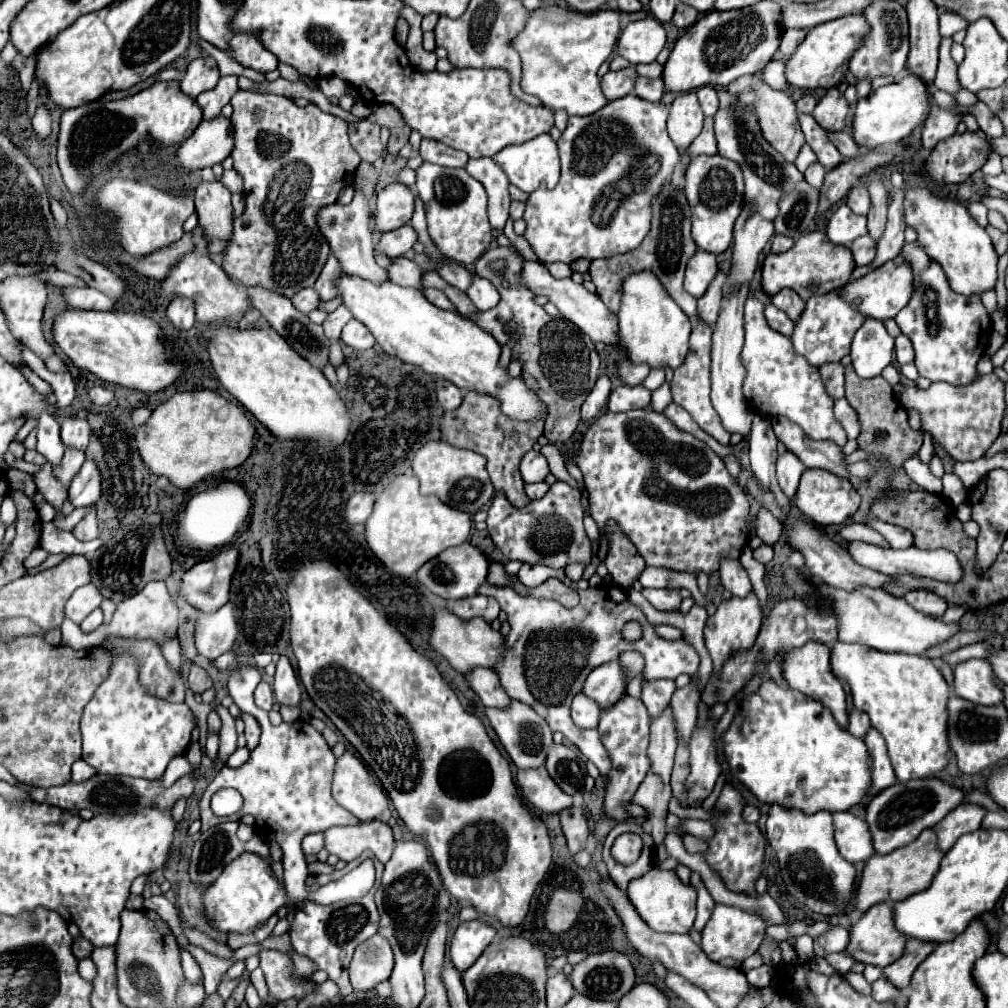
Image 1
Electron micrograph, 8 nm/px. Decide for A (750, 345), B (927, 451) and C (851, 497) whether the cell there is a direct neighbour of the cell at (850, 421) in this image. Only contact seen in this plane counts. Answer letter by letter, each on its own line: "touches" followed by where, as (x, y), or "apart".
A: touches (838, 421)
B: apart
C: apart

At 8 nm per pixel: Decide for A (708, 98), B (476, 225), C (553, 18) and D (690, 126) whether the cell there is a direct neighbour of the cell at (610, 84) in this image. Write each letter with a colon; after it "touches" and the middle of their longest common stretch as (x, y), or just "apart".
A: apart
B: apart
C: touches (602, 91)
D: apart

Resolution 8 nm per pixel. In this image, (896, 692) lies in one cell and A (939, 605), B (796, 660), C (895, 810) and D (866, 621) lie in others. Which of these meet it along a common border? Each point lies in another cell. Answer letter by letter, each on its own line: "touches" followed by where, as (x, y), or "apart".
A: apart
B: touches (832, 667)
C: touches (917, 778)
D: touches (880, 650)

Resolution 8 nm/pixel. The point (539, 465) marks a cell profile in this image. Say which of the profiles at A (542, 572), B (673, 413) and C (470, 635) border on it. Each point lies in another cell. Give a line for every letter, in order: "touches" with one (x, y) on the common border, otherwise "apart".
A: apart
B: apart
C: apart

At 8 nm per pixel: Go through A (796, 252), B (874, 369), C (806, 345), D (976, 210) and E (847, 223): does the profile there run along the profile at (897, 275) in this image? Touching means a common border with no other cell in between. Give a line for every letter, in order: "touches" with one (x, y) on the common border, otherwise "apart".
A: touches (845, 284)
B: touches (875, 319)
C: touches (852, 304)
D: apart
E: apart

